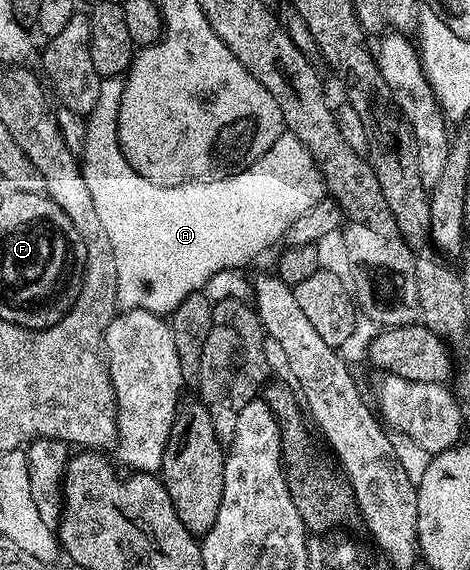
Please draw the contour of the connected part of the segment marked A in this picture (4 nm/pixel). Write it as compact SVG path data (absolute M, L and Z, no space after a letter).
M124 75L106 76L102 79L99 86L99 98L95 98L95 106L88 112L87 119L83 124L83 147L80 149L82 152L79 152L79 162L85 175L87 190L91 190L91 202L95 202L95 214L99 214L99 222L103 222L103 230L107 230L107 238L111 238L111 250L115 250L118 305L125 310L138 308L139 310L147 310L148 312L156 312L158 314L172 314L179 306L179 302L186 300L193 292L201 292L205 287L205 283L212 276L220 272L244 269L246 267L244 264L251 263L260 252L267 251L276 240L280 241L288 227L297 218L302 217L303 214L306 214L307 210L327 196L325 179L322 178L321 169L318 168L313 155L309 153L308 146L303 142L299 142L299 138L295 138L295 134L285 130L282 131L279 138L275 138L271 150L267 150L263 154L263 158L251 162L251 166L247 166L243 171L231 174L227 178L219 178L218 180L188 180L185 184L176 184L175 186L159 186L155 182L147 182L147 178L143 178L143 174L135 171L127 162L127 158L123 158L123 150L119 146L119 102L123 98L124 89Z

